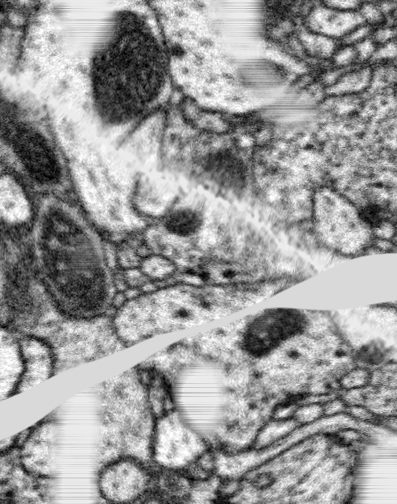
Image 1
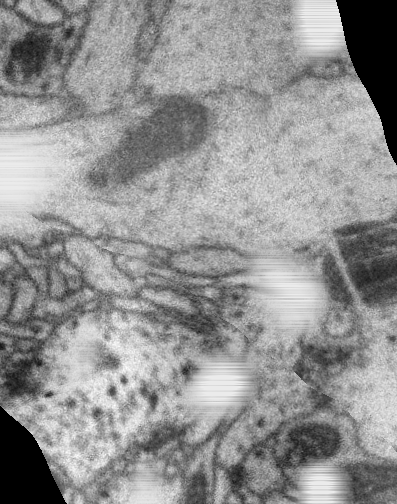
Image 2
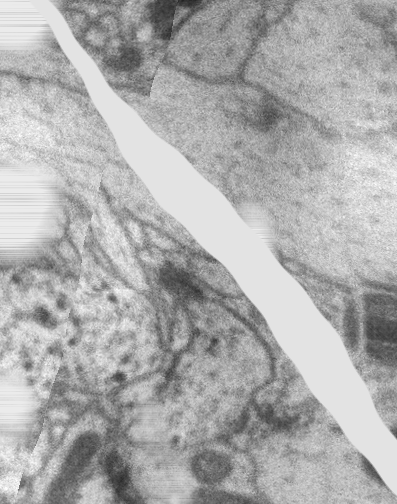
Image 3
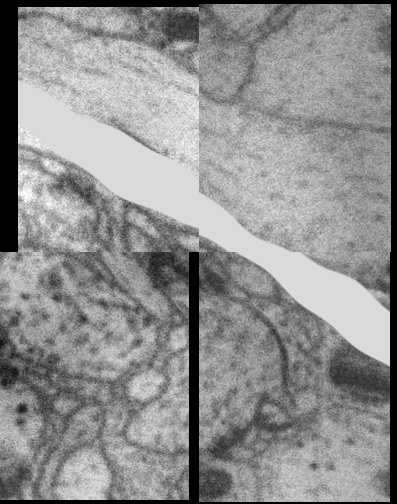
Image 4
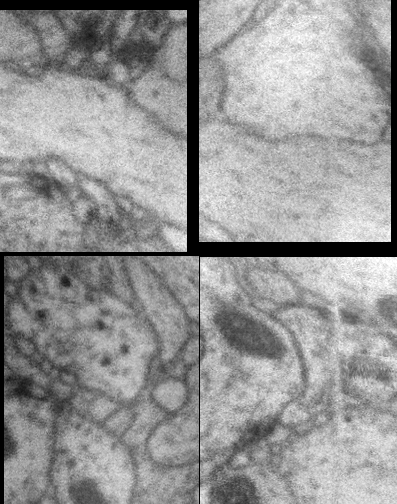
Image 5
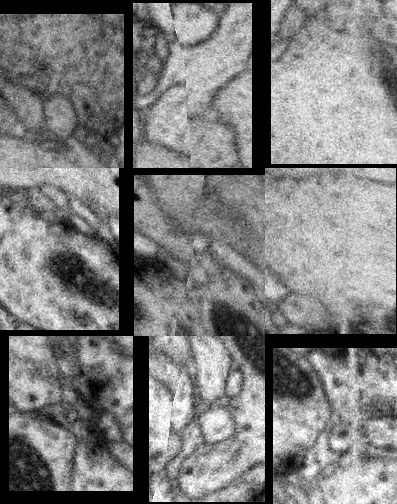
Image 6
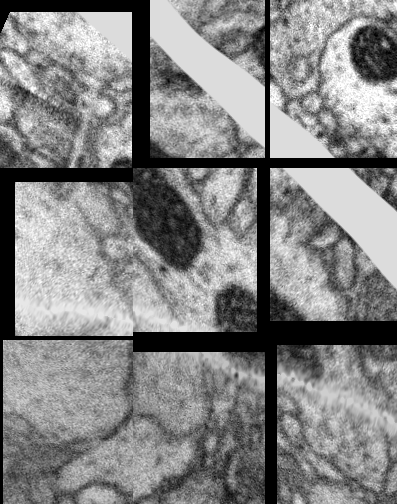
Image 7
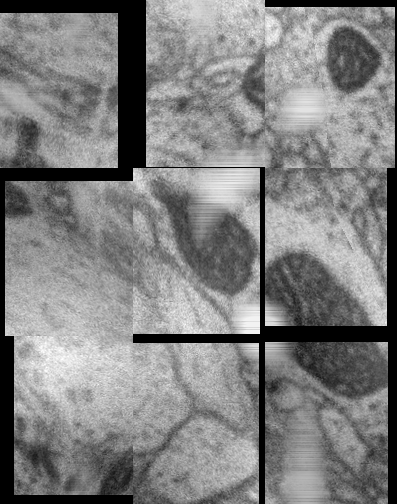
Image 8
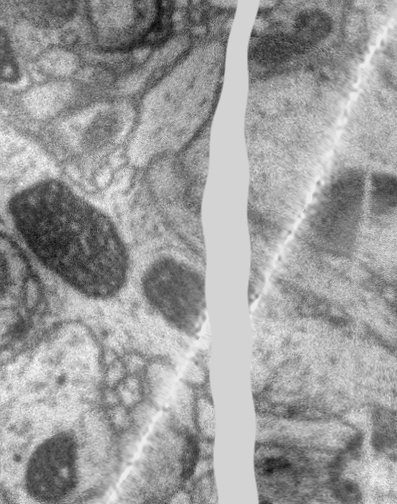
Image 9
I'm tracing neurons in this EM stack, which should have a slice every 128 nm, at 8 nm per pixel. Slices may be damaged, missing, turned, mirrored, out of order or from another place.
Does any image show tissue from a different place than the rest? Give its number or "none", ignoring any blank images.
1

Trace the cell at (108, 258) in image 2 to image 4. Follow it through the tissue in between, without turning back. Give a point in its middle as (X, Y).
(115, 252)

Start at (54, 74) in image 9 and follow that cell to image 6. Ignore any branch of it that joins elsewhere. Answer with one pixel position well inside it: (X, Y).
(62, 119)

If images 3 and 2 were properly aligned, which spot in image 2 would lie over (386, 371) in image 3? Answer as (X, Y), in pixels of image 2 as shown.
(389, 306)

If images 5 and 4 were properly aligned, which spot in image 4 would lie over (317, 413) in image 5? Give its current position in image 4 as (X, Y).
(302, 416)

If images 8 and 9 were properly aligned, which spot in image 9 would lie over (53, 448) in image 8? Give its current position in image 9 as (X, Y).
(388, 58)

